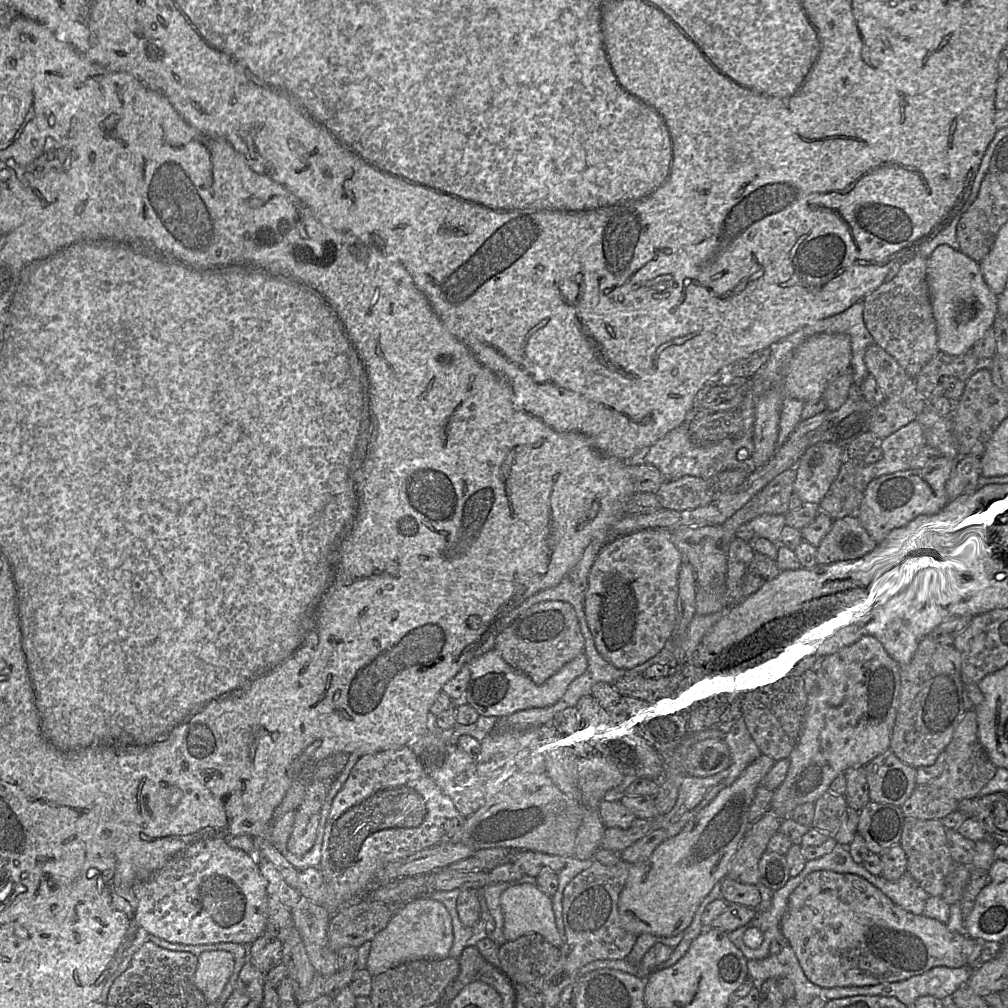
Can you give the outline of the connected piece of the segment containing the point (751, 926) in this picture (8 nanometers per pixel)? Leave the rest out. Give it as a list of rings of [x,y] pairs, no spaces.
[[[803,868],[798,875],[790,877],[782,888],[774,891],[768,910],[756,909],[756,915],[750,922],[727,933],[747,960],[763,959],[770,955],[770,943],[774,939],[781,946],[788,945],[781,933],[780,921],[787,909],[789,896],[811,872],[813,869]]]

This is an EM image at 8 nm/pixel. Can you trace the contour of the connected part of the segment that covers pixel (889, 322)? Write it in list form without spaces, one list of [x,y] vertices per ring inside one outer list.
[[[913,256],[901,265],[896,276],[883,283],[862,301],[863,320],[875,344],[892,356],[905,374],[916,379],[922,368],[939,353],[936,323],[927,284],[927,260]]]

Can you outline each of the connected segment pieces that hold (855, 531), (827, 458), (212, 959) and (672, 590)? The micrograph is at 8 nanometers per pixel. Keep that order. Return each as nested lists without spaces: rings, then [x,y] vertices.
[[[842,516],[834,520],[830,532],[817,547],[817,562],[818,565],[828,565],[868,559],[879,547],[856,516]]]
[[[834,443],[809,445],[795,467],[794,493],[804,505],[819,506],[846,460],[846,449]]]
[[[225,950],[204,951],[197,956],[198,964],[194,974],[194,985],[201,991],[208,1004],[215,1003],[220,997],[225,984],[232,974],[234,957],[232,953]]]
[[[645,529],[608,542],[589,573],[583,607],[598,653],[619,669],[633,669],[658,655],[677,620],[678,572],[683,555],[668,529]]]

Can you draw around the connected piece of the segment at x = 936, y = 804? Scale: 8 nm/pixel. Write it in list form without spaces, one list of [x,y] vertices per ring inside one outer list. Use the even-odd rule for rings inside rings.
[[[973,708],[965,712],[945,748],[945,753],[946,759],[941,773],[934,779],[917,785],[900,806],[905,818],[941,820],[956,811],[962,800],[977,796],[996,773],[997,767],[991,762],[979,741],[977,716]]]

